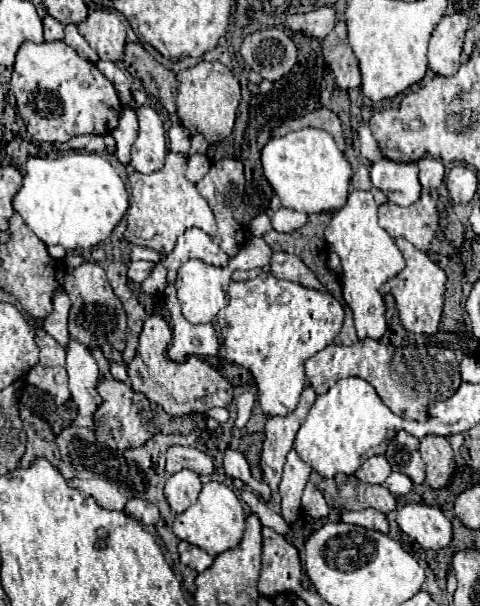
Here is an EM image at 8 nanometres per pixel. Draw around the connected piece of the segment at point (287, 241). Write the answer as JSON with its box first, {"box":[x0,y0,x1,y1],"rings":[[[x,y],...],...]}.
{"box":[262,213,346,309],"rings":[[[329,213],[310,215],[310,221],[308,221],[304,227],[300,227],[298,231],[294,231],[294,233],[268,231],[268,233],[264,233],[264,235],[262,235],[262,239],[264,239],[270,247],[272,247],[272,251],[284,251],[284,253],[292,253],[292,255],[300,257],[300,259],[306,263],[306,267],[308,267],[308,269],[312,269],[312,273],[320,279],[320,283],[324,283],[326,291],[328,291],[334,299],[338,299],[338,301],[344,305],[344,309],[346,309],[346,303],[344,303],[344,297],[342,297],[342,289],[340,289],[338,275],[334,275],[334,273],[328,269],[328,265],[326,265],[328,253],[326,253],[326,247],[322,245],[322,243],[324,243],[324,229],[326,229],[326,225],[329,224],[330,219],[331,214]]]}

